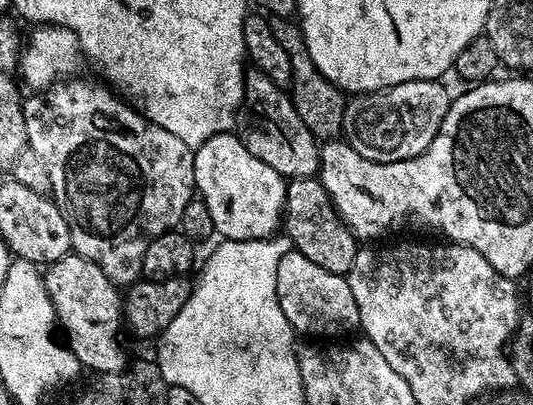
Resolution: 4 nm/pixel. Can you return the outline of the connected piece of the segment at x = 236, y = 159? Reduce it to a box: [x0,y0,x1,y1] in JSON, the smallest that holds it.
[206,132,285,242]

